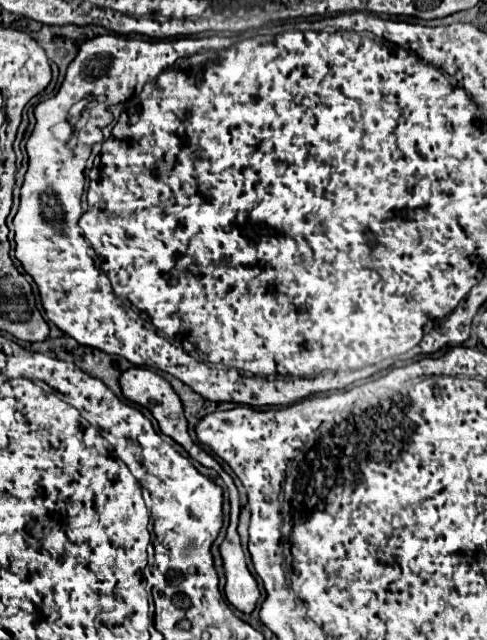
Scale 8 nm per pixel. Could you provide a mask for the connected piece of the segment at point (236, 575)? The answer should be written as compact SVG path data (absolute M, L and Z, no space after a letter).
M229 526L229 528L231 530L229 530L227 538L219 546L221 558L223 558L223 570L225 570L225 578L227 578L225 596L227 596L229 604L233 604L237 610L251 614L259 600L259 588L247 568L245 554L241 550L239 536L235 532L237 526Z

